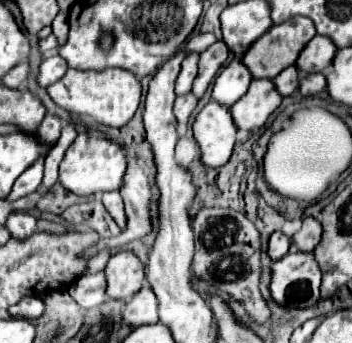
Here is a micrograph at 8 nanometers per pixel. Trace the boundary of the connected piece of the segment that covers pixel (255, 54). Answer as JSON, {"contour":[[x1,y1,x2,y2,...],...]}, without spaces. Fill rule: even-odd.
{"contour":[[295,16,295,18,287,20,285,24,273,26,273,28,267,30,261,38,257,38,257,42,253,42,253,44,245,50,241,62,247,66,247,70,251,72,251,76,253,76,255,80,259,80,259,78,275,78,281,70,285,70,287,66,293,66,293,64,295,64,299,52,303,50,303,46,305,46,315,34,317,34,317,32,315,32,315,26,313,26,313,22,311,22,309,18,305,18,305,16]]}

